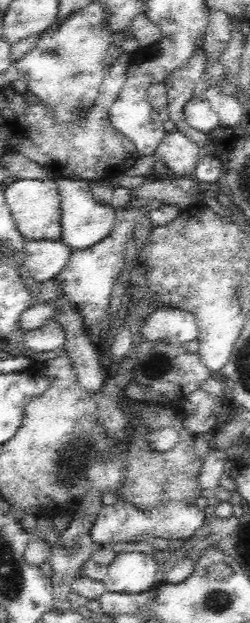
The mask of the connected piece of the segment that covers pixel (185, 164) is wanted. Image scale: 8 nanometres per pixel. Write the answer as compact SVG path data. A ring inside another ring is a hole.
M178 130L168 132L153 153L154 159L162 161L169 173L177 178L192 178L195 165L204 155L206 155L204 147L200 147Z

